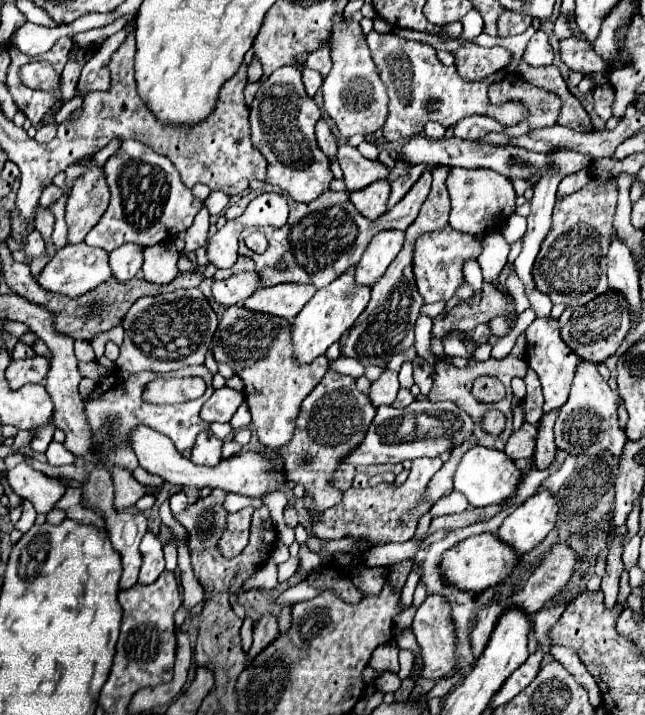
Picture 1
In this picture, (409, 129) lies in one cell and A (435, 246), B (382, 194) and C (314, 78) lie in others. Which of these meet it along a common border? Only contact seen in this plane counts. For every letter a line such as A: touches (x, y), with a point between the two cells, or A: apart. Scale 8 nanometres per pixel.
A: apart
B: apart
C: apart

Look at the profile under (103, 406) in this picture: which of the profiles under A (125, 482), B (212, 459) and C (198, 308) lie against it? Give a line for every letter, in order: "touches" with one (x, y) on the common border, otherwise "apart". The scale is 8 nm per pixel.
A: touches (120, 466)
B: touches (197, 436)
C: touches (139, 372)

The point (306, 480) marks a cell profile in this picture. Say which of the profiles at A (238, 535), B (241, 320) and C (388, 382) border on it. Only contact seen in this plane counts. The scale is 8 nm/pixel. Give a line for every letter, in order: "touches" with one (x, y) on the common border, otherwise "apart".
A: apart
B: touches (299, 410)
C: touches (371, 401)

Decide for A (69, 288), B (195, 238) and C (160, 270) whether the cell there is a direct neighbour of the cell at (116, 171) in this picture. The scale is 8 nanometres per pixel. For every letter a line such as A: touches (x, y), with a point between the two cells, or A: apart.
A: touches (96, 247)
B: touches (193, 219)
C: touches (157, 243)

